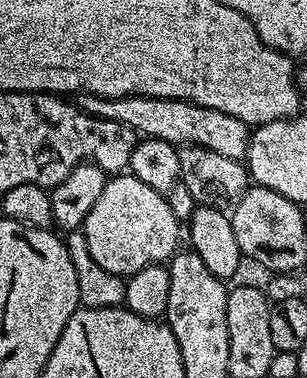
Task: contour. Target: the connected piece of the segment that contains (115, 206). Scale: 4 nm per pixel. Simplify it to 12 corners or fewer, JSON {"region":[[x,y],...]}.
{"region":[[130,174],[108,179],[81,230],[124,278],[170,261],[181,221]]}

